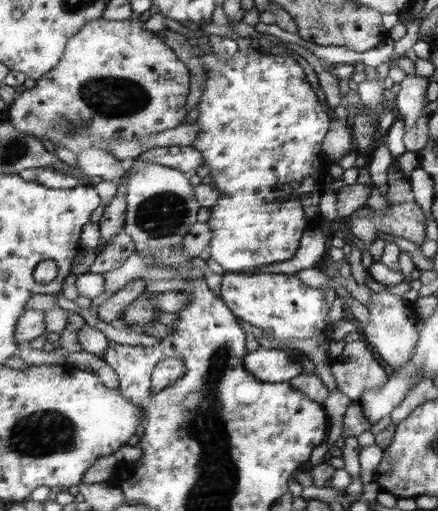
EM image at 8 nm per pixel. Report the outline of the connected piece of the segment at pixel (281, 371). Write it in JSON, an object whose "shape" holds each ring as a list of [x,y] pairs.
{"shape":[[[260,346],[245,356],[245,367],[263,382],[284,383],[303,373],[301,362],[287,350],[267,350]]]}

